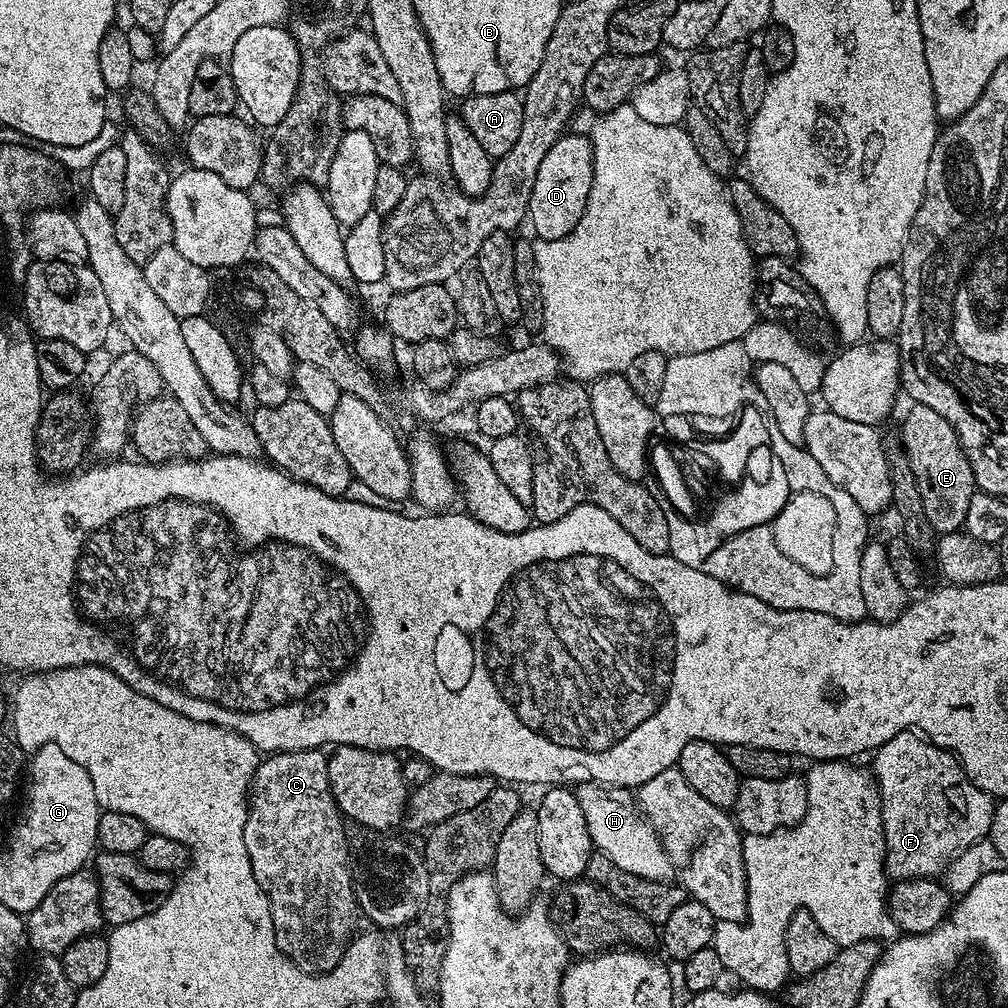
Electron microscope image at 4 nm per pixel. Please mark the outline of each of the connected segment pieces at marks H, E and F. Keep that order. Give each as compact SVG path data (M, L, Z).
M590 783L579 784L574 791L586 814L592 845L601 855L608 856L622 870L651 881L671 881L675 877L675 868L631 789Z
M915 403L910 408L904 416L904 429L899 430L898 436L914 470L926 519L936 534L959 532L964 527L966 510L970 510L970 498L978 490L974 470L960 447L960 436L942 414L934 414L934 410Z
M921 733L894 734L890 742L877 747L871 760L870 771L880 792L884 871L889 881L939 877L955 856L991 833L993 805L980 804L980 789L969 780L955 755Z

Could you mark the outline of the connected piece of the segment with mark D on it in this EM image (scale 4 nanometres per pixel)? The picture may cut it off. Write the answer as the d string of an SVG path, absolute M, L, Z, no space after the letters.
M565 134L550 146L542 166L538 166L538 178L534 178L534 190L530 194L528 220L535 235L542 240L557 240L568 236L582 218L586 202L590 198L590 186L594 182L594 154L592 141L587 135Z

